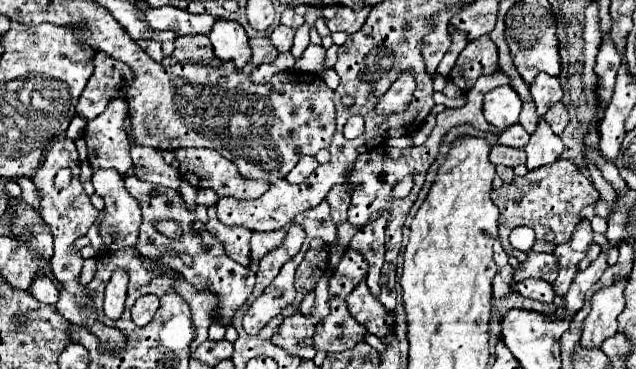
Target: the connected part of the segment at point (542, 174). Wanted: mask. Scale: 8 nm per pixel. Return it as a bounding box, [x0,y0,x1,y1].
[491,160,599,262]

